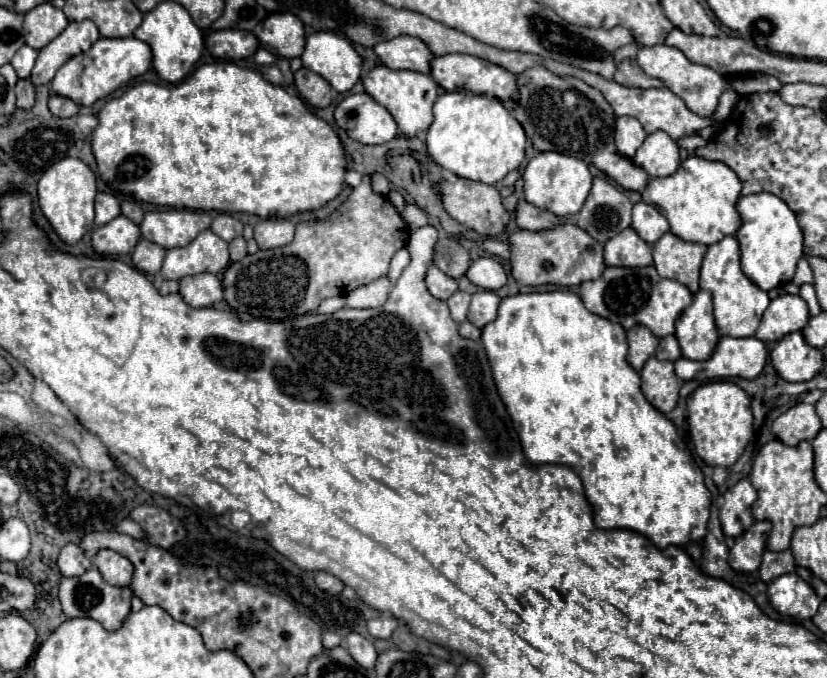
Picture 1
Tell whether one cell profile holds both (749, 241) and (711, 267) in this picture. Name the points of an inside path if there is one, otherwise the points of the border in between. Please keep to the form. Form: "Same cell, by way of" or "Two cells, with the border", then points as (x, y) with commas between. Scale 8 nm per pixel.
Two cells, with the border (736, 235), (740, 245), (742, 272), (754, 284), (767, 291)

